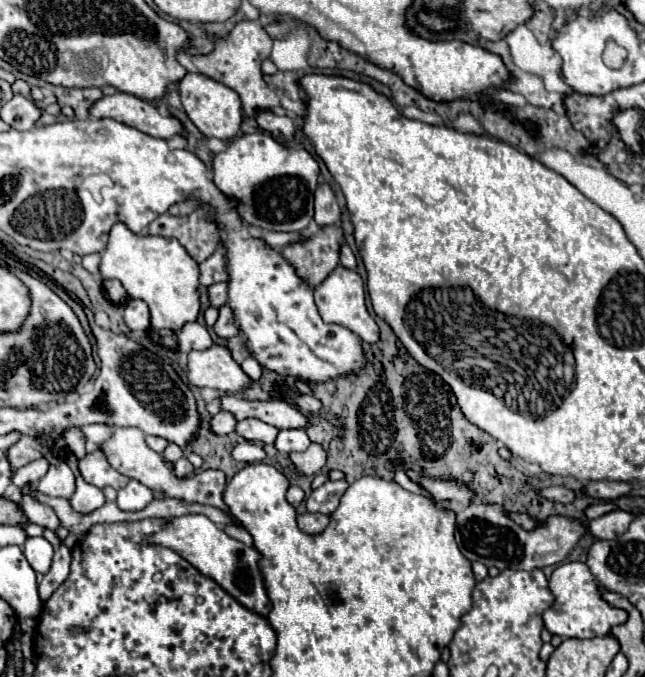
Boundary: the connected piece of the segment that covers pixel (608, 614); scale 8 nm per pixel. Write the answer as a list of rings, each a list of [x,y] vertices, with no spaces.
[[[568,562],[554,570],[550,582],[550,592],[554,594],[554,604],[548,608],[542,618],[544,626],[550,634],[558,634],[564,638],[596,638],[606,636],[612,626],[624,624],[628,614],[620,608],[608,606],[608,602],[602,600],[598,592],[598,580],[592,576],[590,568],[584,562]]]

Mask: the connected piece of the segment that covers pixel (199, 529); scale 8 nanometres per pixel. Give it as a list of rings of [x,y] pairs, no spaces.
[[[186,514],[186,516],[178,516],[178,518],[168,518],[160,530],[144,536],[144,544],[176,550],[184,560],[188,560],[204,576],[214,578],[242,606],[246,606],[248,610],[252,610],[264,618],[268,616],[270,600],[266,594],[262,570],[258,566],[260,552],[256,552],[254,546],[246,546],[246,544],[230,538],[222,528],[218,528],[206,516]]]

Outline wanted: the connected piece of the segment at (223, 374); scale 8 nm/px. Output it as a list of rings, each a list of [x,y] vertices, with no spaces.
[[[212,344],[206,350],[190,352],[188,380],[198,388],[214,388],[228,394],[238,394],[250,386],[250,378],[224,344]]]

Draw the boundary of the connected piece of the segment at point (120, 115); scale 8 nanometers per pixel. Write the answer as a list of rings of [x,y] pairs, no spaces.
[[[126,92],[104,96],[92,106],[94,118],[114,118],[116,122],[128,124],[154,138],[172,138],[184,134],[184,126],[174,116],[162,116],[154,102],[146,102]]]

